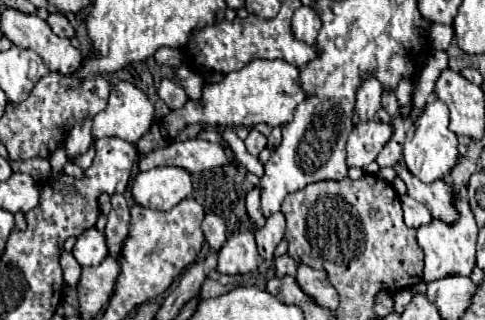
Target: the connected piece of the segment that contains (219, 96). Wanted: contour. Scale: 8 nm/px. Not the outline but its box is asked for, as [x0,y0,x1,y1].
[162,59,307,137]

